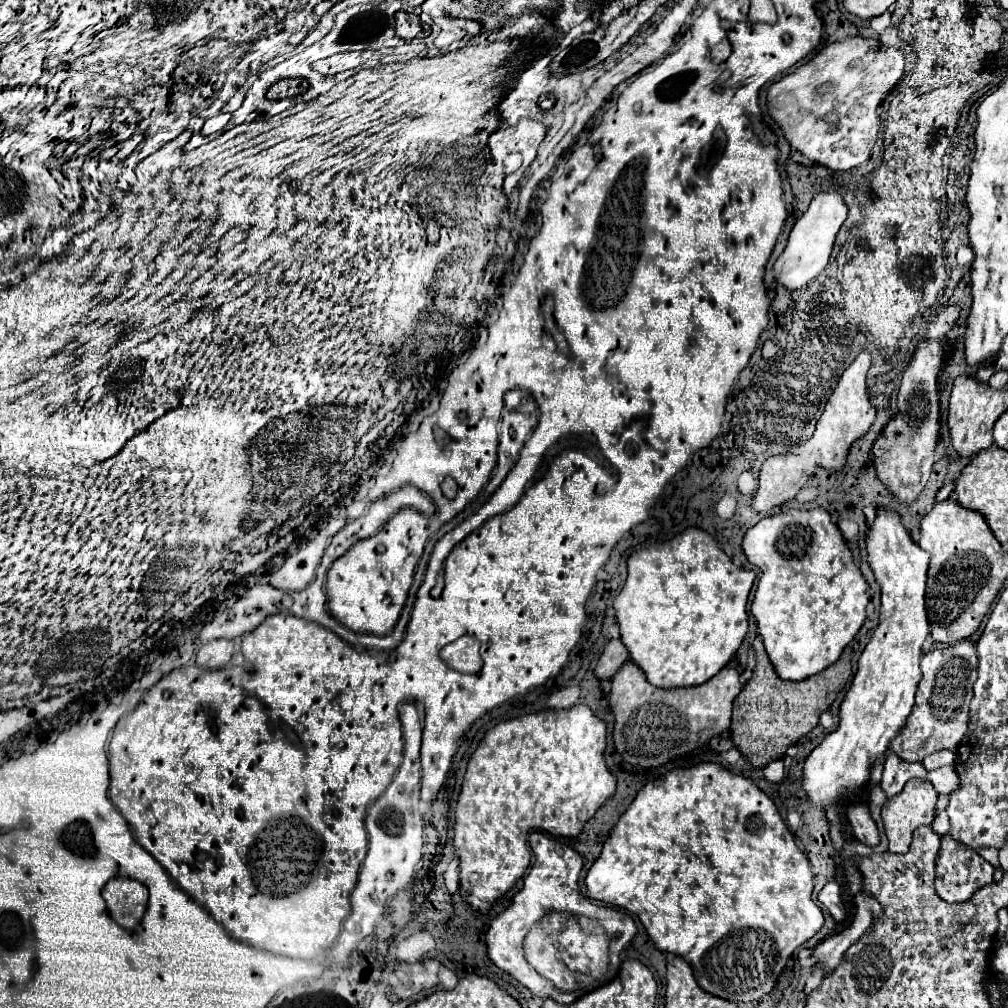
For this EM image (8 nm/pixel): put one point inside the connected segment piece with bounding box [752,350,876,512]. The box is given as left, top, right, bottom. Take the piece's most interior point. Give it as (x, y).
(848, 414)

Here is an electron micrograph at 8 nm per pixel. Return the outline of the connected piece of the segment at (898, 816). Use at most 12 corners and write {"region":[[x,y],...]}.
{"region":[[910,780],[882,806],[888,852],[908,852],[912,832],[932,824],[938,794]]}

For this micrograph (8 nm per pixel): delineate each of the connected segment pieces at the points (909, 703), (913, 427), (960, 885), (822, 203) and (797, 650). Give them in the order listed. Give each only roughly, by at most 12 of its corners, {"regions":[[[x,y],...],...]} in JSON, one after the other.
{"regions":[[[878,506],[880,624],[840,726],[804,764],[812,806],[856,796],[904,726],[930,634],[930,564]],[[962,312],[928,324],[874,442],[880,482],[914,502],[936,462],[938,376]],[[948,834],[936,858],[936,892],[958,904],[992,882],[994,866]],[[818,192],[796,220],[776,282],[792,290],[826,268],[848,218],[840,194]],[[824,508],[762,518],[742,550],[776,674],[832,666],[866,580]]]}

